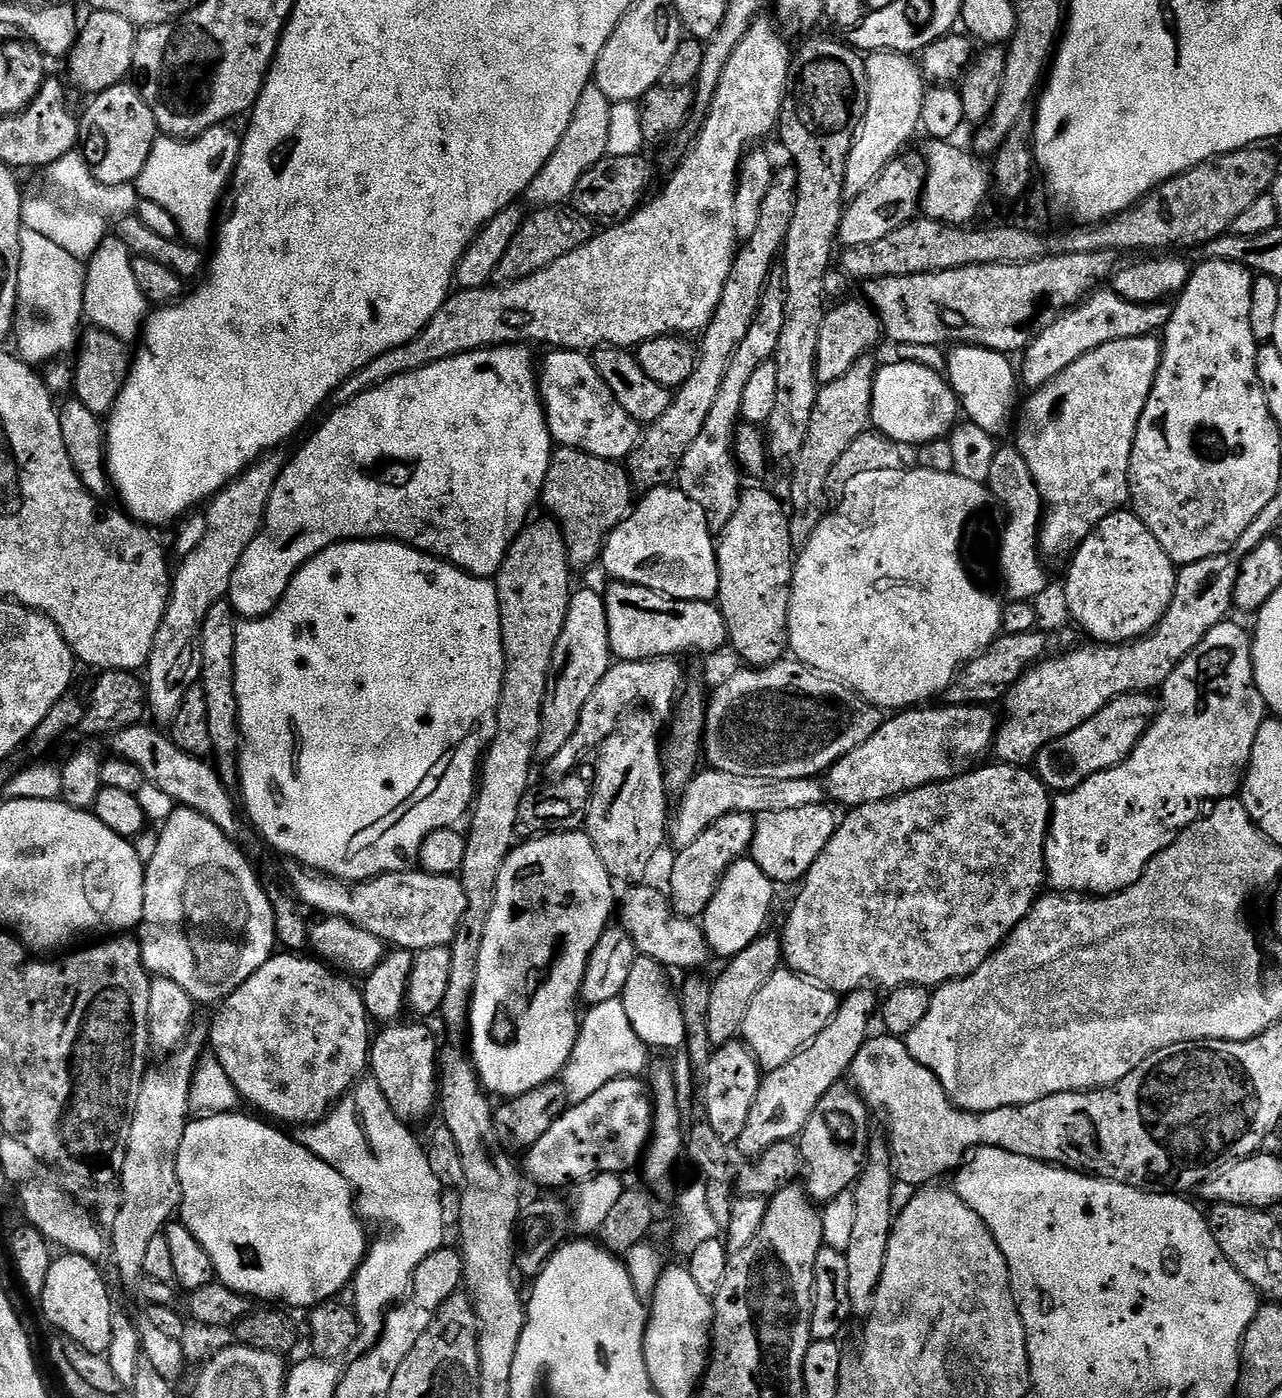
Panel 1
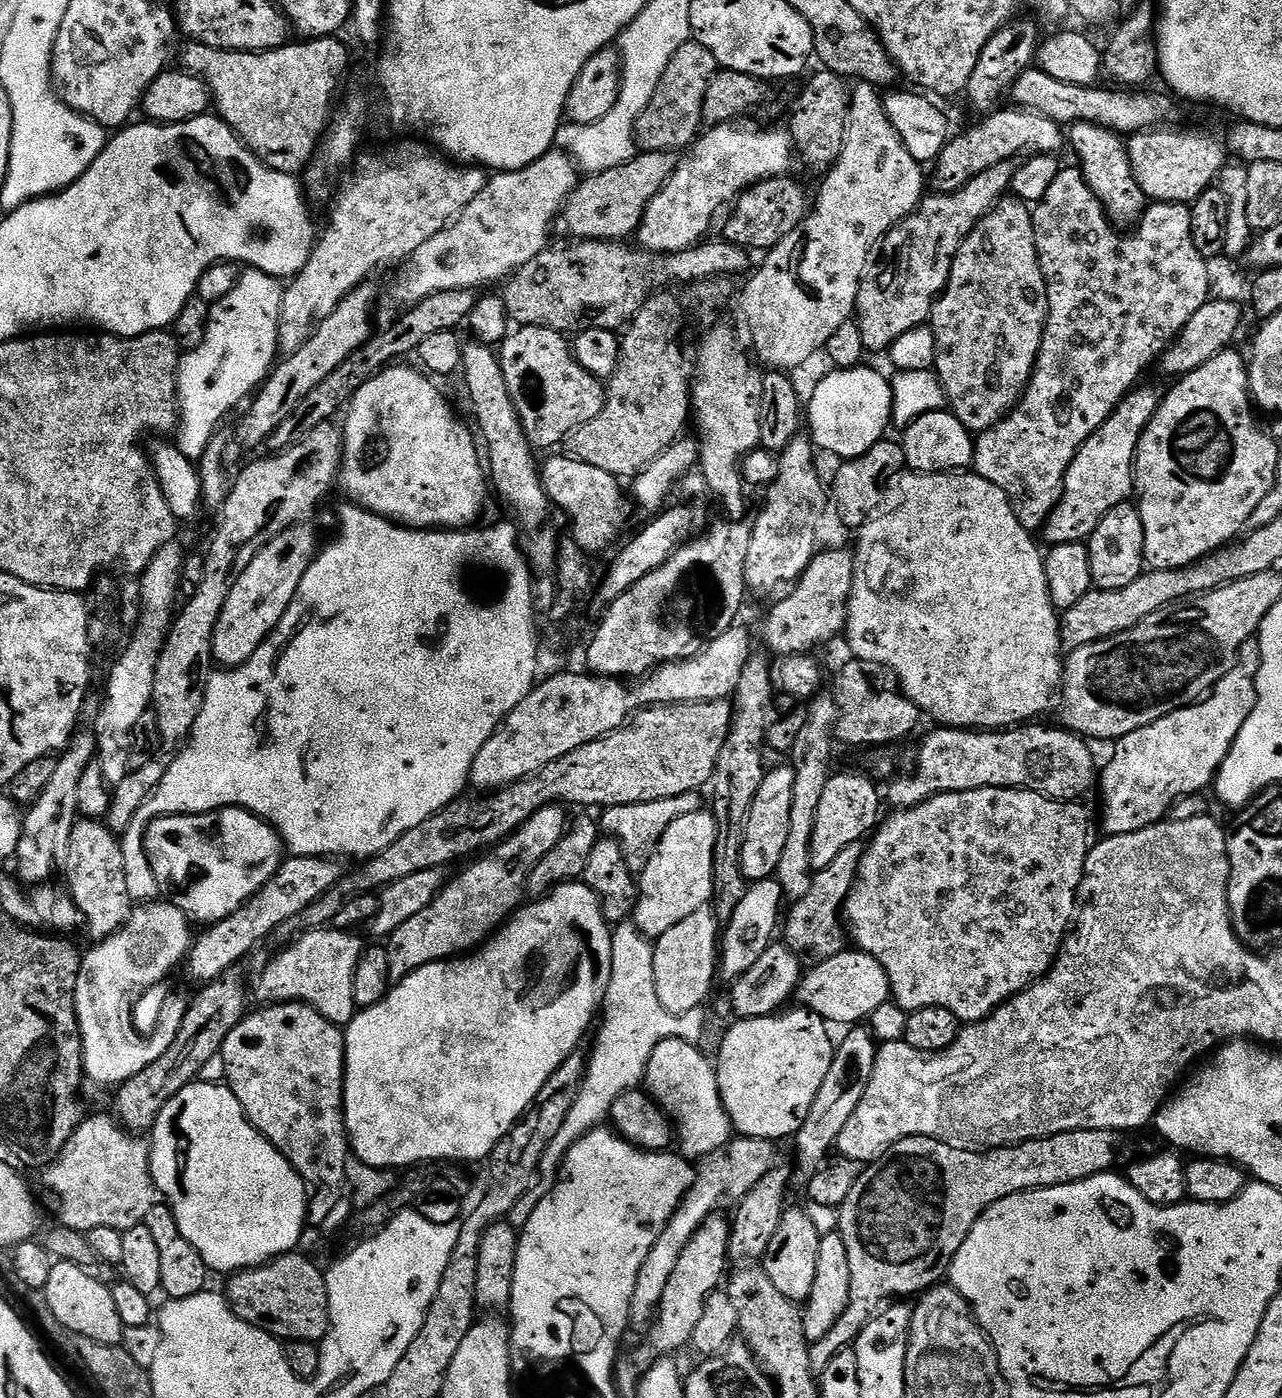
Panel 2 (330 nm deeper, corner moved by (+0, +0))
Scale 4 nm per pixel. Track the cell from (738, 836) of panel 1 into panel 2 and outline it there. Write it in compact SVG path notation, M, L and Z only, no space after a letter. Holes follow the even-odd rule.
M795 767L769 771L762 782L762 790L754 800L752 812L748 816L748 826L744 834L742 848L742 870L749 882L767 880L775 877L778 861L782 858L782 849L786 847L786 838L790 835L790 814L794 806Z

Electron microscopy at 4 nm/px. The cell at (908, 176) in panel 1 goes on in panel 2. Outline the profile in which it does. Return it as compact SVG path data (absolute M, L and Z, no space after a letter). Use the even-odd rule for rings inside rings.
M1019 106L1001 107L987 115L981 124L969 130L968 136L953 135L941 154L934 161L936 176L940 179L941 193L957 192L972 180L973 176L990 170L990 166L998 166L1000 162L1016 160L1023 152L1051 156L1060 154L1064 144L1066 148L1066 132L1061 125L1050 118L1027 111Z

